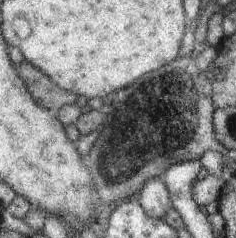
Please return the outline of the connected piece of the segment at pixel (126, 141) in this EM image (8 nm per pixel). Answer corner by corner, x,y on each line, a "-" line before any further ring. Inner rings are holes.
190,55
184,59
176,59
173,63
168,63
173,66
170,69
162,67
162,75
160,71
153,70
150,75
138,79
134,87
126,87
109,98
107,105
110,105
110,113
107,109
104,122
100,125
100,137
86,156
87,169
91,174
92,185
96,186
96,196
100,198
100,204
130,199
130,196
138,195
147,181
159,178
170,166
179,162
200,160
208,151
220,149
216,128
213,126
213,114
216,110
210,99
212,85
196,64
197,59
193,61

